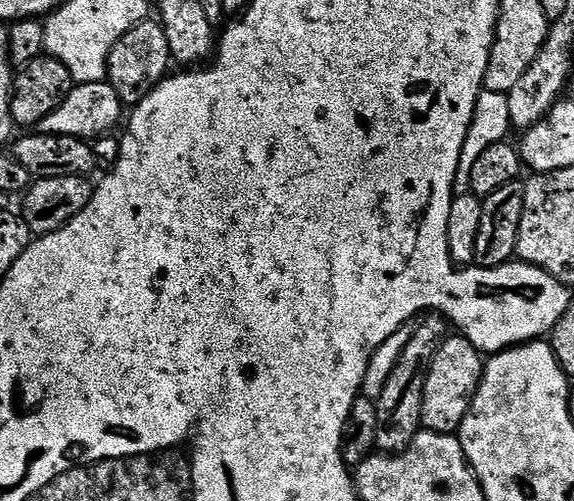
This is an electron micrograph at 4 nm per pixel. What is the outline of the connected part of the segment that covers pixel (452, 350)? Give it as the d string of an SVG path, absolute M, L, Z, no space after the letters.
M452 334L444 341L438 354L428 367L428 377L424 379L422 398L422 424L429 432L455 433L470 410L473 398L480 388L480 378L486 367L479 348L475 348L463 335Z

